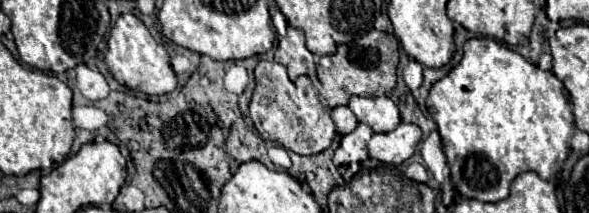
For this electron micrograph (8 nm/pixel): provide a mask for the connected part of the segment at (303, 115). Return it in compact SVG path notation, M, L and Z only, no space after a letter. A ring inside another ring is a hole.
M259 61L255 67L255 81L257 85L249 109L259 133L267 135L273 143L279 143L285 149L295 151L297 155L315 155L331 145L335 137L335 123L329 109L321 105L319 93L307 77L293 83L283 65L275 61Z

